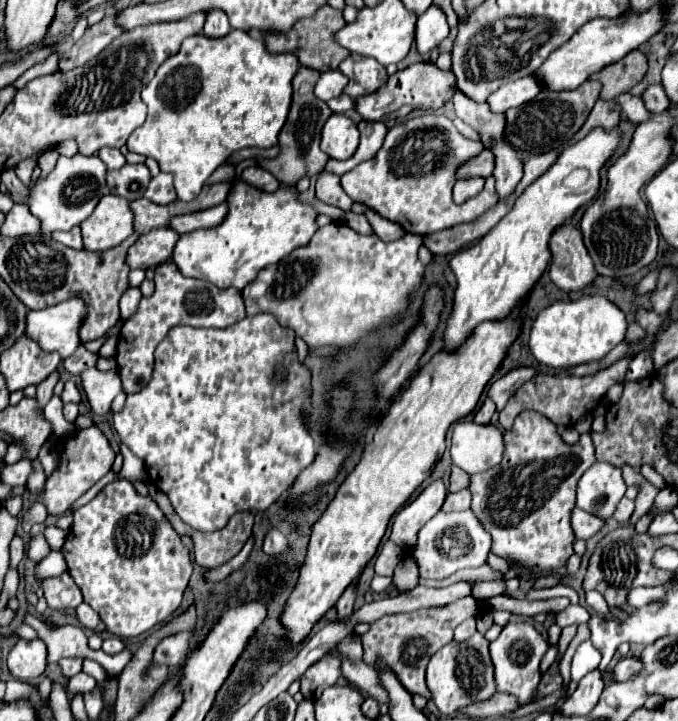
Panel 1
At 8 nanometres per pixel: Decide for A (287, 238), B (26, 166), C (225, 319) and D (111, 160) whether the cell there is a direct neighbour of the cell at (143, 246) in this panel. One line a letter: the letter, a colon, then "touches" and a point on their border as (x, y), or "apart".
A: touches (174, 247)
B: apart
C: touches (161, 263)
D: apart

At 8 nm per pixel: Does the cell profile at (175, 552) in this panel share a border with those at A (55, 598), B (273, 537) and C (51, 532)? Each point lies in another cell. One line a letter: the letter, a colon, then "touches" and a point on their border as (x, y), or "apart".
A: touches (76, 584)
B: apart
C: touches (64, 541)

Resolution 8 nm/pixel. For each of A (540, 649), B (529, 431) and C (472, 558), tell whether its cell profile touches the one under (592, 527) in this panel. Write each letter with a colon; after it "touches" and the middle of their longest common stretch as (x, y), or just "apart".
A: apart
B: touches (571, 524)
C: apart

